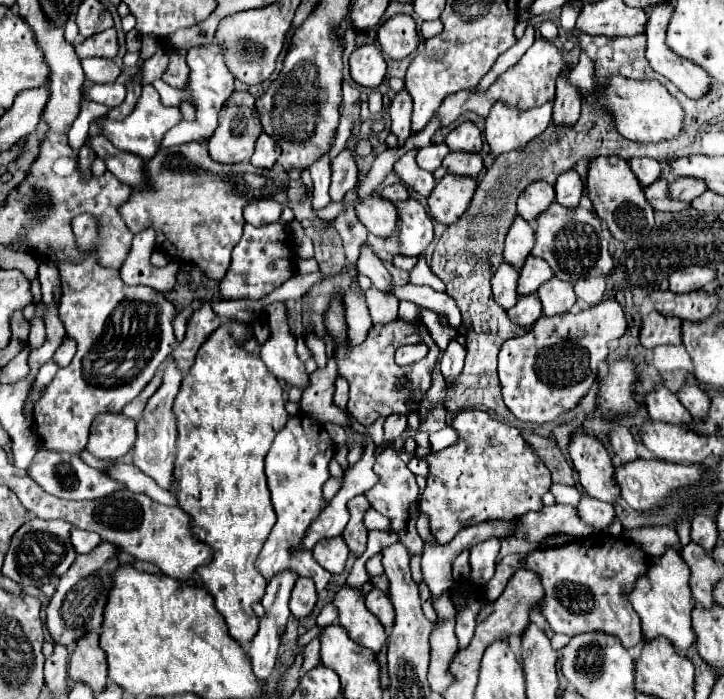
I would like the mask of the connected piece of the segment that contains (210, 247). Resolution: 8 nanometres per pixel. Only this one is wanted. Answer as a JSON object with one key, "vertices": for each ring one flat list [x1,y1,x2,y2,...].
{"vertices":[[188,142,160,150,146,162,146,174,152,190,134,192,120,208,126,226,134,234,152,226,158,234,156,248,160,252,170,260,200,266,212,280,224,278,230,266,230,252,242,234,242,208,246,204,258,200,288,204,310,198,310,190,302,184,298,172,288,172,284,168,256,168,250,162,220,164,210,158,204,142]]}

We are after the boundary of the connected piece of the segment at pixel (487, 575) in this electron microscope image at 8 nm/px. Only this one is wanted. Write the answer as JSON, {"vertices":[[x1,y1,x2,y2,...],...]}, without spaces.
{"vertices":[[496,538,480,542,470,548,470,564,472,564,470,580,476,586,484,586,494,576,498,550,500,550,500,540,496,540]]}

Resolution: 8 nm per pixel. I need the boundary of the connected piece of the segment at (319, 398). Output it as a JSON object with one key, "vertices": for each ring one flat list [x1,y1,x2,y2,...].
{"vertices":[[334,358,328,360,328,366,322,368,322,370,316,370,314,374,310,374,312,382,308,386,308,390,304,390,302,394,302,400,300,400,300,410,314,418,316,422,320,424,326,424,326,422,334,422,338,426,348,426,352,430,352,424,350,424,350,416,346,410,342,408,336,408,334,406,334,380,336,380,336,362]]}

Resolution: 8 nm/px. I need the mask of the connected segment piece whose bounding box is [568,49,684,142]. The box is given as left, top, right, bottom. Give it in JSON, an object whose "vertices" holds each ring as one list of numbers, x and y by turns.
{"vertices":[[582,49,580,62,572,68,568,82,574,88,578,88,582,96,596,94,602,112,612,118,616,130,630,142,662,142,662,140,672,140,682,132,684,108,658,80,632,80,624,76,610,76,606,84,600,84,594,74,594,62]]}

